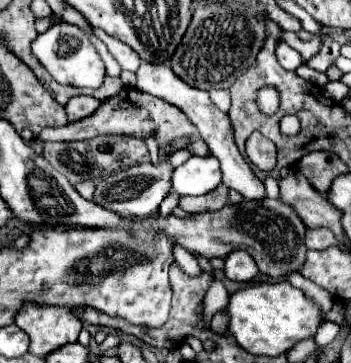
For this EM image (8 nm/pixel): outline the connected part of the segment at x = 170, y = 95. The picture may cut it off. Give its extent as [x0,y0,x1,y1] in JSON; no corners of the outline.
[136,63,266,201]

